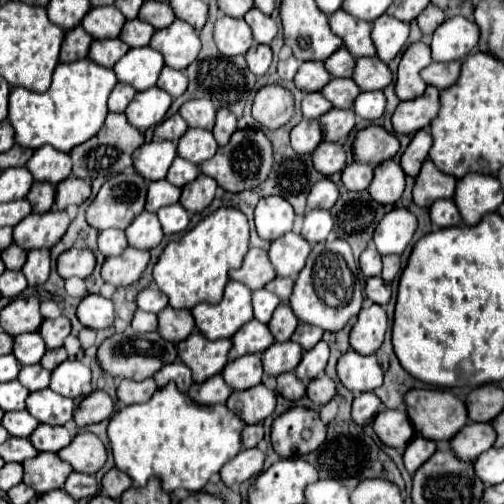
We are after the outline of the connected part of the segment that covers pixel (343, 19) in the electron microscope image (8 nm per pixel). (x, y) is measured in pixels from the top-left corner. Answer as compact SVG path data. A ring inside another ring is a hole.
M337 10L333 16L329 16L331 30L343 40L347 50L353 58L361 56L375 56L375 46L371 40L371 24L365 20L357 20L349 16L343 10Z

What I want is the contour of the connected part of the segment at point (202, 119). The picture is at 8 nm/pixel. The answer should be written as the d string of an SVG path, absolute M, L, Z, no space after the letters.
M189 100L181 106L179 114L189 124L189 128L211 130L215 124L215 108L211 100Z

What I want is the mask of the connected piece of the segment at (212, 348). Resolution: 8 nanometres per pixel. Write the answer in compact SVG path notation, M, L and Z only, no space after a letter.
M193 332L187 340L177 344L177 354L181 362L191 368L195 382L205 382L207 378L219 374L227 364L229 350L231 340L207 340L199 332Z

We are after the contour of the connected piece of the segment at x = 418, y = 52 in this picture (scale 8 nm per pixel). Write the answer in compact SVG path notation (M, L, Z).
M415 42L405 50L399 62L395 82L395 94L399 100L413 100L425 92L427 84L421 80L419 72L429 64L431 64L431 48L425 42Z

